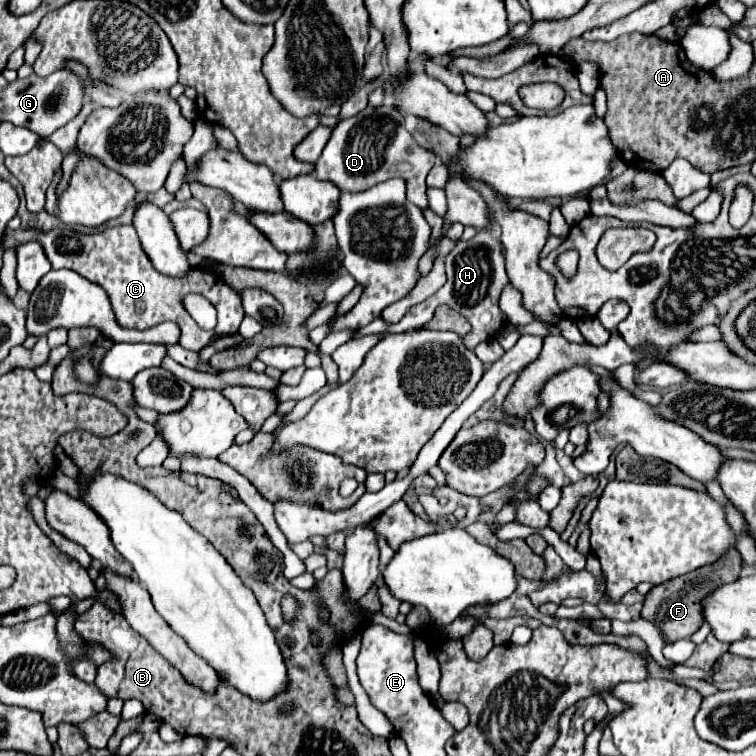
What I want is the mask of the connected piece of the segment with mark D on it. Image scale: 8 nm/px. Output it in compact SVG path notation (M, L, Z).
M367 106L357 116L339 122L315 166L319 180L333 182L341 192L361 192L373 188L389 178L403 178L406 182L407 200L425 210L427 186L425 176L433 168L437 156L417 144L415 136L405 130L405 116L393 106Z

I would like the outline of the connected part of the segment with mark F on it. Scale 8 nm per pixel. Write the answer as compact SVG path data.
M729 552L717 564L699 568L697 572L691 572L689 576L679 576L679 578L673 578L669 582L665 582L665 584L659 584L645 596L641 618L653 622L663 632L665 644L677 642L681 638L689 638L703 622L701 620L701 604L699 602L715 586L721 586L721 584L727 584L727 582L735 582L739 578L739 570L741 570L741 554L739 552Z

